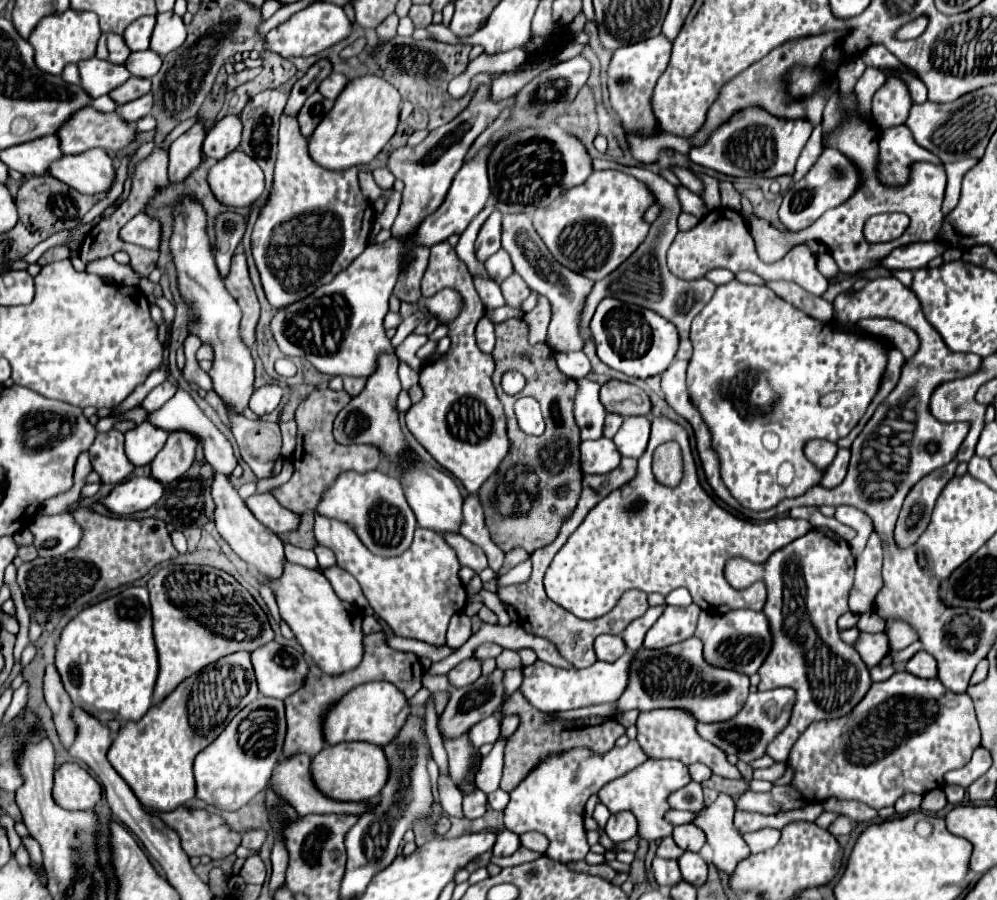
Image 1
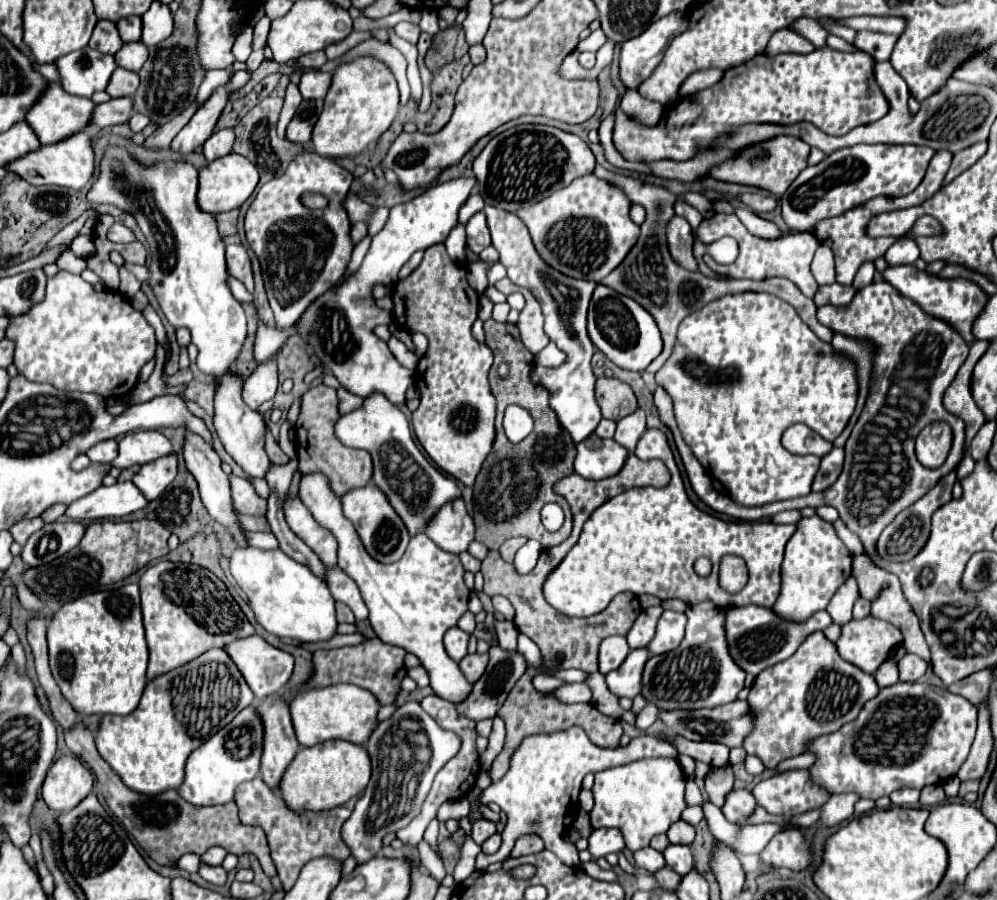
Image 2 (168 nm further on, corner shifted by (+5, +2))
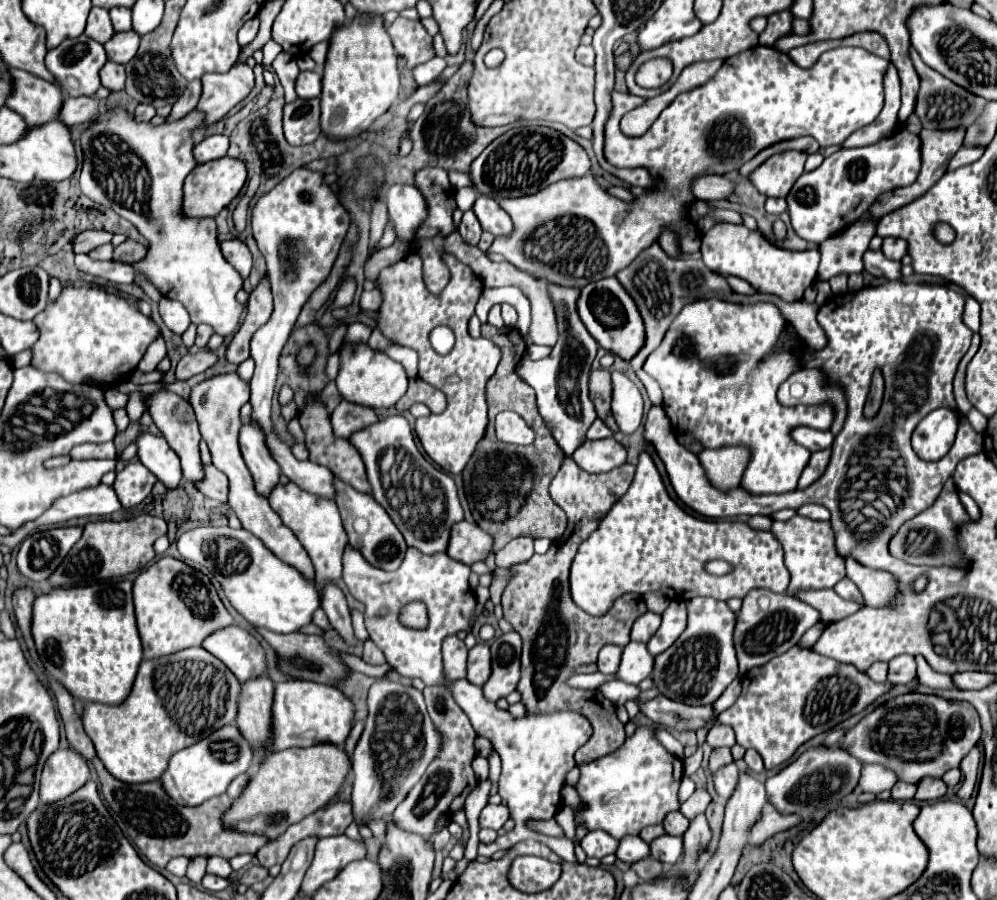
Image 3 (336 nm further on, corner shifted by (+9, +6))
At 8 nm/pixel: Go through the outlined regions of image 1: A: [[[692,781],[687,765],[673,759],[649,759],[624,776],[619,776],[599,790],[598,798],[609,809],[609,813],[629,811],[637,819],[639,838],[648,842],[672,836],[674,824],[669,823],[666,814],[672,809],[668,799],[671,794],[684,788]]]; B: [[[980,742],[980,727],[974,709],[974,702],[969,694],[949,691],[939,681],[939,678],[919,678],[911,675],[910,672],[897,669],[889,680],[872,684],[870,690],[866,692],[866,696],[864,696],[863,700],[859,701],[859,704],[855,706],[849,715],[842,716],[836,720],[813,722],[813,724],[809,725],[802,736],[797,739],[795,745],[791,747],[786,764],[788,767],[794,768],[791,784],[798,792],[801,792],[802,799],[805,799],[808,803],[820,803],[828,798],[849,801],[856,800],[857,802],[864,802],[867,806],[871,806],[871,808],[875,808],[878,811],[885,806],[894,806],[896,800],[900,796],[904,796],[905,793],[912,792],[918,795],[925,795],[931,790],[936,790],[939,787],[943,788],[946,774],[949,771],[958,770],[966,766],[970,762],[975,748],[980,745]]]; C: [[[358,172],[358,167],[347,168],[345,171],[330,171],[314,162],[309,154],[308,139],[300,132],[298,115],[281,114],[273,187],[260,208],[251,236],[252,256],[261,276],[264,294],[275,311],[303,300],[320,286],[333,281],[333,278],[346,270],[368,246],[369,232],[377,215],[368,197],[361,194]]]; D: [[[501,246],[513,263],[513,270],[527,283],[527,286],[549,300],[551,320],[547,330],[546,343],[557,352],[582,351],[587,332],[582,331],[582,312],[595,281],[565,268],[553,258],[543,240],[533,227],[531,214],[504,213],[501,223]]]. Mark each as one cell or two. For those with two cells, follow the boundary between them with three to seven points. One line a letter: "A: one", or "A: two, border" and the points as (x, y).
A: one
B: one
C: one
D: one

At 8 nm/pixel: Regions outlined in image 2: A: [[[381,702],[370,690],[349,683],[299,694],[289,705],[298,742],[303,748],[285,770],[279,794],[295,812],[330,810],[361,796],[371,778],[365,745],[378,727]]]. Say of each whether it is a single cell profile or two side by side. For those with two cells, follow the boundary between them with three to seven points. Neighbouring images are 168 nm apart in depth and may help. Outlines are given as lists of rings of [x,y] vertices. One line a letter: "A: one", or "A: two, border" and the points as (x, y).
A: two, border (364, 745), (346, 739), (334, 738), (325, 739), (313, 745), (303, 747)

